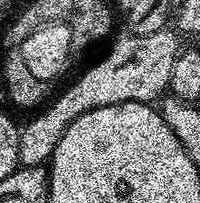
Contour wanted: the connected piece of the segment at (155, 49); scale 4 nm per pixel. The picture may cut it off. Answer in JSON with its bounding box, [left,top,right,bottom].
[18,29,180,167]

